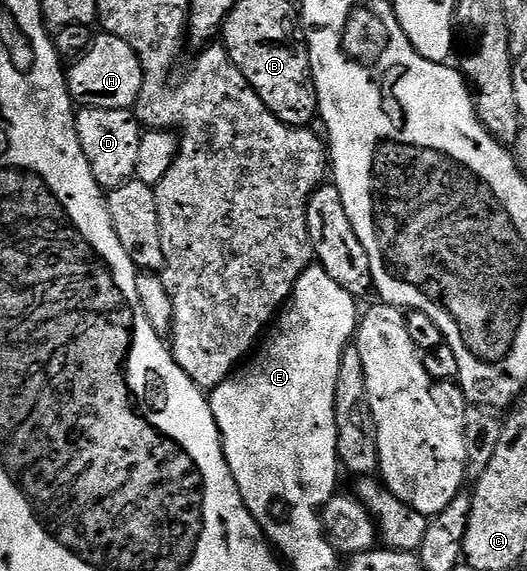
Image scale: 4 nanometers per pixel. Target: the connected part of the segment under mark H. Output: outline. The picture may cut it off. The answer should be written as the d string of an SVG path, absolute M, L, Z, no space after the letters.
M99 33L92 38L90 49L70 64L66 77L67 92L80 108L125 111L134 108L141 93L143 70L137 53L133 53L133 49L129 49L129 45L121 41L121 37Z

